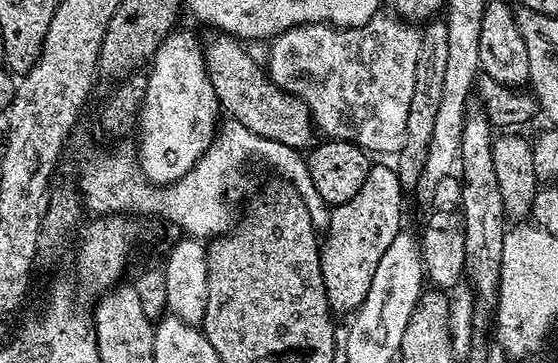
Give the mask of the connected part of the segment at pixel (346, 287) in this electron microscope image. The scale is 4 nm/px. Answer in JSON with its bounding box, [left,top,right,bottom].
[320,164,404,312]

